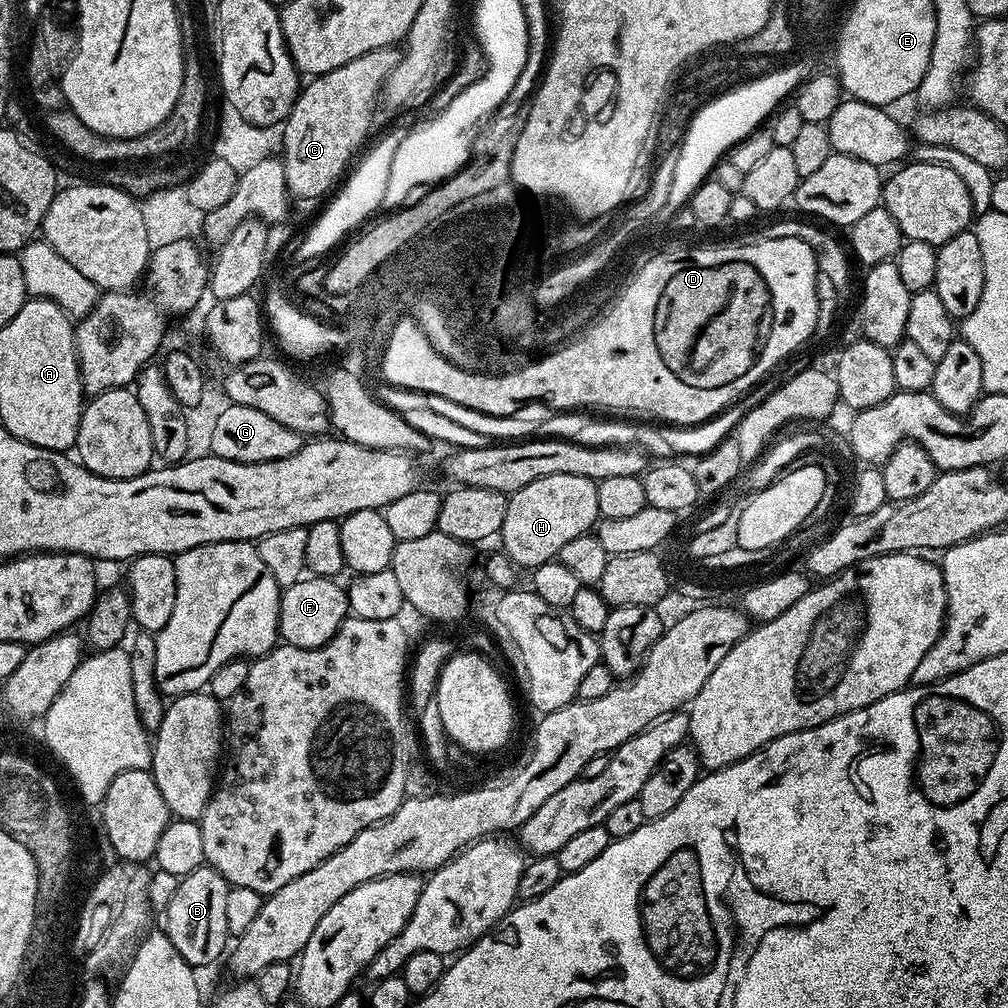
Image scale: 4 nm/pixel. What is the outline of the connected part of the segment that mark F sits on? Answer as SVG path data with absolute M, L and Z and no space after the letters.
M309 575L281 591L278 636L283 643L299 648L317 648L334 638L342 622L350 615L345 585L336 583L340 582L326 576Z

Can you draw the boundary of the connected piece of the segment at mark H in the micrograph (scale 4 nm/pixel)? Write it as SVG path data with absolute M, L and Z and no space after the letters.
M550 474L550 478L538 478L538 482L530 482L530 486L522 486L522 490L511 493L506 506L506 522L502 522L498 537L499 543L504 543L503 555L525 570L555 561L566 542L574 542L574 538L589 535L593 531L600 516L596 485L597 481L578 478L578 474Z

